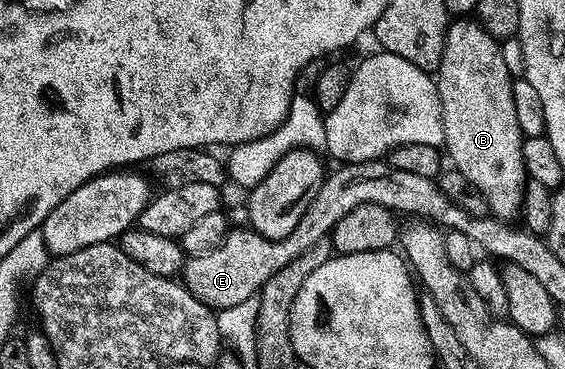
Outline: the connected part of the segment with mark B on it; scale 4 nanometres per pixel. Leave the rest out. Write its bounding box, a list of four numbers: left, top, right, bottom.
[435,18,525,221]

